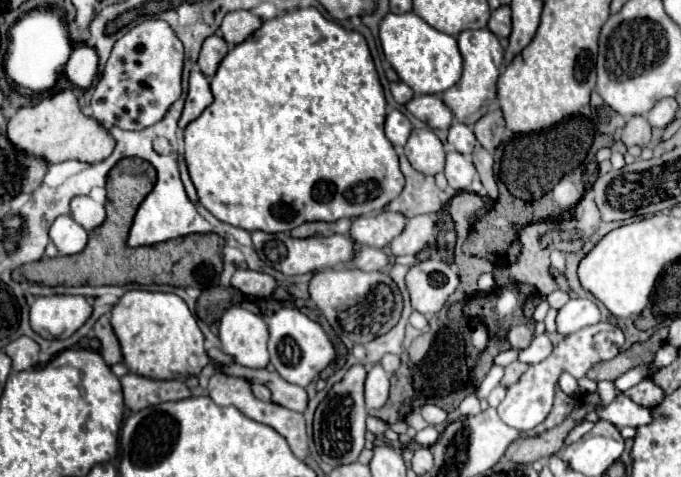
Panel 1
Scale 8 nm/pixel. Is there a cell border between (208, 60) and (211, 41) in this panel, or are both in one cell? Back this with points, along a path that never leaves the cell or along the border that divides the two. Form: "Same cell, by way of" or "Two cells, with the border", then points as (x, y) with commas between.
Same cell, by way of (208, 51)

